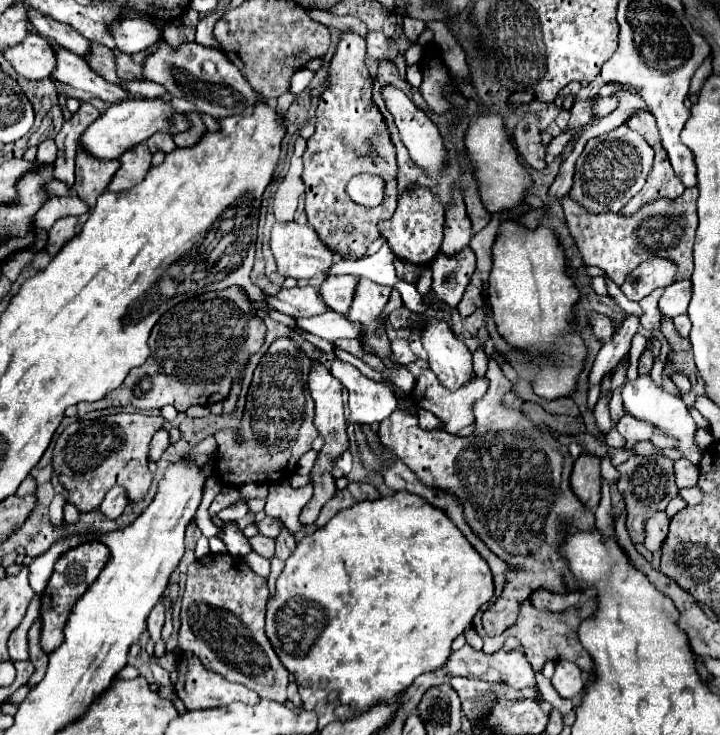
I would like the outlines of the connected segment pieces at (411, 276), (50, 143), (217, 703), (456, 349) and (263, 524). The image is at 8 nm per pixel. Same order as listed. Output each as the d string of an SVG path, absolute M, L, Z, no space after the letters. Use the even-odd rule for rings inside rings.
M394 259L394 265L396 265L398 277L408 281L408 283L418 283L422 271L430 269L430 265L414 265L414 263L408 263L408 261L402 261L402 259Z
M46 139L38 145L38 157L36 159L40 163L50 163L50 161L56 159L56 151L58 151L58 147L56 147L54 139Z
M182 653L182 659L178 663L178 681L176 681L174 689L176 689L176 695L184 701L186 709L190 709L190 711L192 709L222 707L222 705L228 705L228 703L234 703L234 701L242 701L242 703L248 703L248 705L254 705L254 703L260 701L260 697L254 691L250 691L248 687L244 687L240 683L230 683L222 675L208 671L194 653Z
M426 317L420 337L428 353L430 369L436 373L440 383L444 383L444 387L462 387L464 381L474 375L470 349L456 339L446 321L440 321L438 317Z
M266 515L266 517L258 523L258 529L260 529L260 535L266 535L266 537L278 537L280 531L282 531L282 519Z

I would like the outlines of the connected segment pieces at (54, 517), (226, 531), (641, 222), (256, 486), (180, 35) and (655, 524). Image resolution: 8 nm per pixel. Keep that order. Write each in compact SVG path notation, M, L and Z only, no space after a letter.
M62 493L54 495L54 499L52 499L52 503L50 503L50 521L54 521L56 525L60 525L60 523L62 523L62 515L60 515L60 501L64 501L64 495L62 495Z
M228 521L222 527L220 539L224 539L224 543L228 547L228 553L234 555L234 557L242 557L242 551L252 551L252 545L250 545L248 537L236 527L234 521Z
M692 187L686 189L678 199L656 201L648 207L642 207L642 211L632 217L622 217L620 213L588 215L588 211L578 209L572 199L562 199L560 205L564 207L570 235L574 237L584 263L600 267L616 285L622 285L624 279L636 269L636 265L652 257L668 257L676 261L680 267L678 279L690 279L688 271L692 271L692 245L698 227L696 197L698 189Z
M250 483L250 485L244 485L240 487L240 493L244 500L250 498L266 498L268 495L268 485L260 485L260 483Z
M168 23L163 28L163 37L172 47L179 47L184 42L194 41L195 29L184 25L176 27Z
M658 511L654 513L648 521L646 521L646 539L644 539L644 547L648 551L660 551L662 543L664 543L664 535L668 533L668 515L666 511Z

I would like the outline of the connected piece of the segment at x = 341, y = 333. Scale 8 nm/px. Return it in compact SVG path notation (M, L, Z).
M334 311L308 317L308 319L298 319L298 325L304 331L316 337L322 337L326 341L332 341L332 343L338 339L358 339L360 335L360 329L356 327L356 323L352 323L348 317L334 313Z

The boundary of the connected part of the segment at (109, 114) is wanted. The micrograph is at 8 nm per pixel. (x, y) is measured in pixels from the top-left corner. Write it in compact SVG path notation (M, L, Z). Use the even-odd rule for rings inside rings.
M130 99L120 101L108 107L106 113L102 113L78 139L78 147L84 149L88 155L96 159L118 159L124 151L130 147L146 141L156 131L166 133L178 133L188 127L182 113L174 111L170 103L164 103L162 99Z

